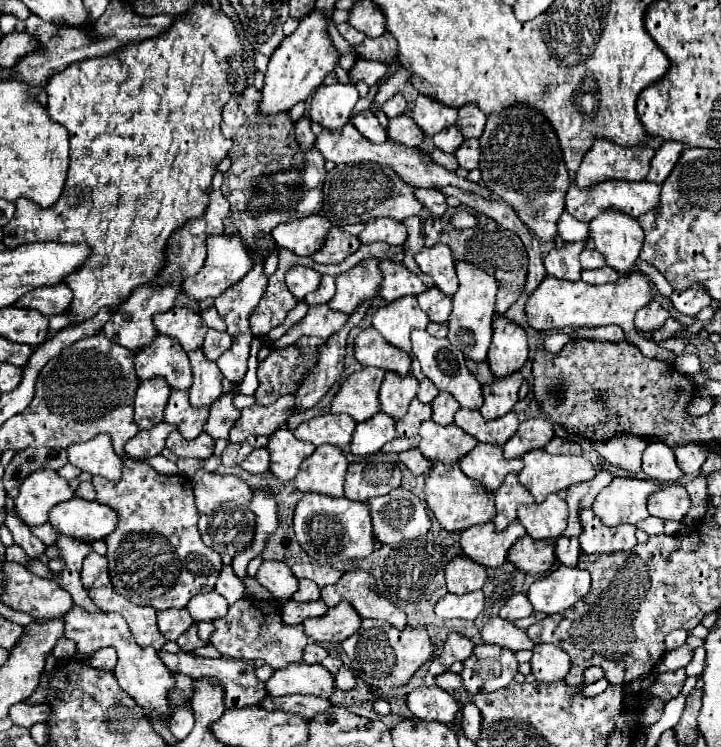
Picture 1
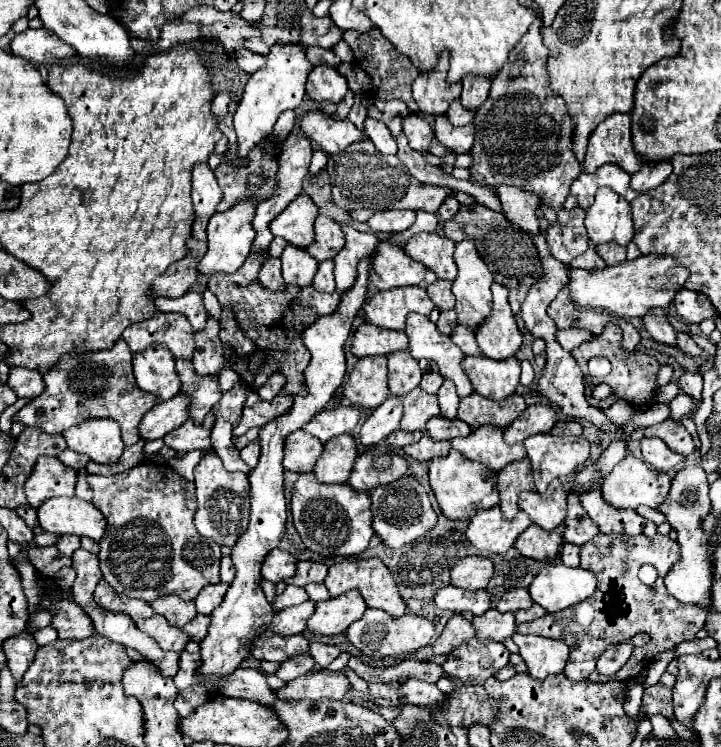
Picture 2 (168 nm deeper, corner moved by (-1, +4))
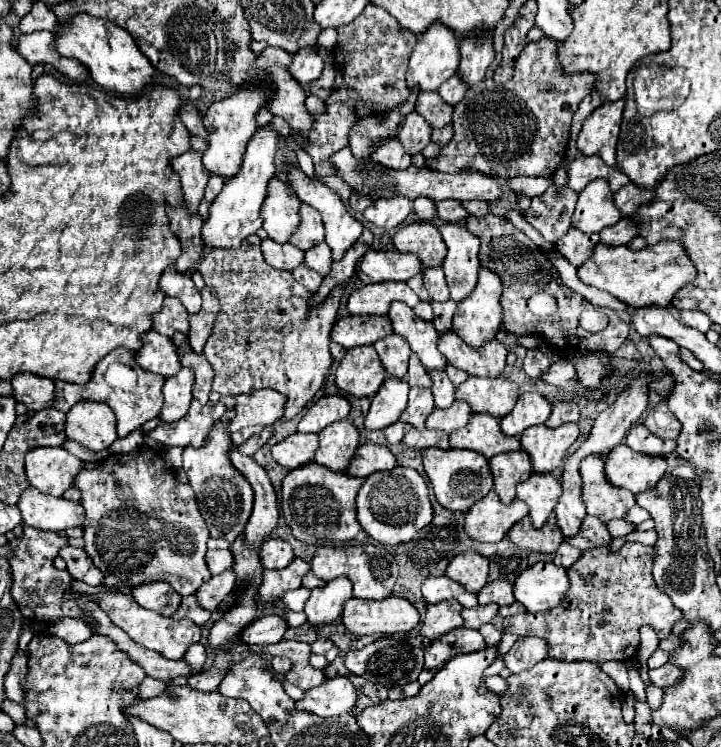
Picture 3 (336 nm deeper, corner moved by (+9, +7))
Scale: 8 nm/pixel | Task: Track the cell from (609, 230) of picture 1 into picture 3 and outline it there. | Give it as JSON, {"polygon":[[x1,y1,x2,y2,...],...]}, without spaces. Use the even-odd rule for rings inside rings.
{"polygon":[[598,179,582,189,576,211,572,215,572,227,582,233,600,233,602,229,616,225,622,219,620,209,612,201,612,191,606,181]]}

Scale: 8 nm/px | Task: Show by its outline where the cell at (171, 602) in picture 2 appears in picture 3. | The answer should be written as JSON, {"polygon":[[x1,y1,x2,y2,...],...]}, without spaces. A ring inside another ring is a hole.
{"polygon":[[164,581,132,589,132,595,140,607,156,611,164,617,172,617,182,601,182,597,178,597,178,593,174,593,174,589,170,589,170,585,166,585]]}

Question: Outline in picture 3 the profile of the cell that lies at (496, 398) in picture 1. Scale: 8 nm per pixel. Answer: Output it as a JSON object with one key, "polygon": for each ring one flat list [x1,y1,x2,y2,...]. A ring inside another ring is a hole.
{"polygon":[[450,331,440,337,438,349,450,365,454,365,456,369,462,369,474,377,496,379,504,373,504,367,506,367,508,351,496,339,490,341,490,345,486,345,486,349,482,349,482,353,474,353,474,349,468,349,468,345,464,341,460,341,460,337,454,337,454,333]]}

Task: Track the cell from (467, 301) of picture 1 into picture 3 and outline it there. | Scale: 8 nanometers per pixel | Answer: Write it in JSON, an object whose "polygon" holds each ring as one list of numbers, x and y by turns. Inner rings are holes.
{"polygon":[[448,223,440,231,448,247,448,255,442,269,446,273,446,283,450,287,450,299,460,303,474,291,478,281,480,241,462,225]]}

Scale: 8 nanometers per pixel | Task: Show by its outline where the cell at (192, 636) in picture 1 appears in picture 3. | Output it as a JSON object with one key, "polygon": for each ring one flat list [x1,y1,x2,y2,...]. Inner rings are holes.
{"polygon":[[190,595,190,597,182,599,182,605,178,607,178,613,174,615,174,619,190,619,190,621,194,621,194,623,198,623,202,627,210,619,210,613,202,611,196,597]]}

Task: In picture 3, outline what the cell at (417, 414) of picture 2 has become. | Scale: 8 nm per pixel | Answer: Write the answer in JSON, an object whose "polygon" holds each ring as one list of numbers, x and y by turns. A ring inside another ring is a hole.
{"polygon":[[412,387,408,405,400,415,400,421,406,425,412,425,416,429,424,429,424,421,432,413,432,409,434,409,432,391,424,389,424,387]]}

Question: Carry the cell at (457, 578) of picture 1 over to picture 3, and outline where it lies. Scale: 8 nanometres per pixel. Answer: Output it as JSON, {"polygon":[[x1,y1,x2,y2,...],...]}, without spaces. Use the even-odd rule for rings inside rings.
{"polygon":[[460,553,456,555,446,569,446,577,460,583,472,593,478,593,488,579,488,559,480,553]]}

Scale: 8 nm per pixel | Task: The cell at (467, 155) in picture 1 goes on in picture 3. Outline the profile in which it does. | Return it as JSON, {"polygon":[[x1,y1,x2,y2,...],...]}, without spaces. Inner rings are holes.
{"polygon":[[420,93,416,111,432,125,432,129,442,129,452,123,452,107,446,105,438,93]]}

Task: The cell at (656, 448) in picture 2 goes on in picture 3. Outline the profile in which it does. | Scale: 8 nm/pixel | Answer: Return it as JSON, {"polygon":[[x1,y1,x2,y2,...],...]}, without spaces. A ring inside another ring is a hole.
{"polygon":[[634,425,628,431,626,445,630,449,638,451,638,453,652,455,652,457,668,457,676,449,676,443,674,441,662,441,662,439,654,437,644,425]]}

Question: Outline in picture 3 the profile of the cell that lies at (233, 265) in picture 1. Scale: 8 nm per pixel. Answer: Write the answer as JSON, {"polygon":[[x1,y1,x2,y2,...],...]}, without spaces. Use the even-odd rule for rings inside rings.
{"polygon":[[258,127,254,137,248,141,240,171,234,177,230,177,230,181,224,183,224,189,210,205,208,219,202,227,202,241,206,247,236,249,246,237,254,235,262,227,260,205,266,197,266,185,276,171,274,167,276,147,278,147,278,135,270,127]]}

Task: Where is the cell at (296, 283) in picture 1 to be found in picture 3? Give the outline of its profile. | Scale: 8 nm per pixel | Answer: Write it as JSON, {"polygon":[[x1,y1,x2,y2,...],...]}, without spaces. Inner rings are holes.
{"polygon":[[264,239,262,241,262,253,264,253,266,263,274,269,292,271,304,263,304,251,290,245,290,243,280,245,280,243,274,243,272,239]]}

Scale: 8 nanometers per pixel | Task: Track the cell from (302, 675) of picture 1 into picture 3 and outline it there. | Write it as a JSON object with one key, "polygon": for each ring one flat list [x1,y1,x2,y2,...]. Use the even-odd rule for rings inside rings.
{"polygon":[[348,677,326,679,322,685,312,687,300,701,294,701,298,711,308,711,318,717,334,717,356,707,354,685]]}

